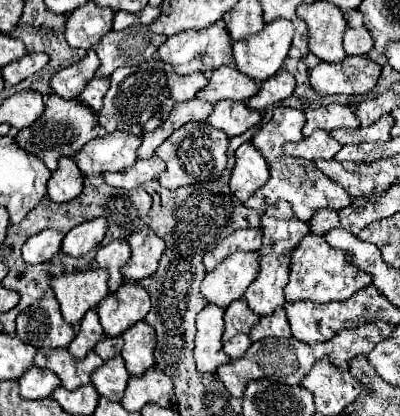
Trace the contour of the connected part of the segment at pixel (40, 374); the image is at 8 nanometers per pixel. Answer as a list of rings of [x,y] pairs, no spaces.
[[[30,367],[20,377],[20,395],[24,399],[46,399],[58,387],[60,387],[60,377],[50,369]]]

